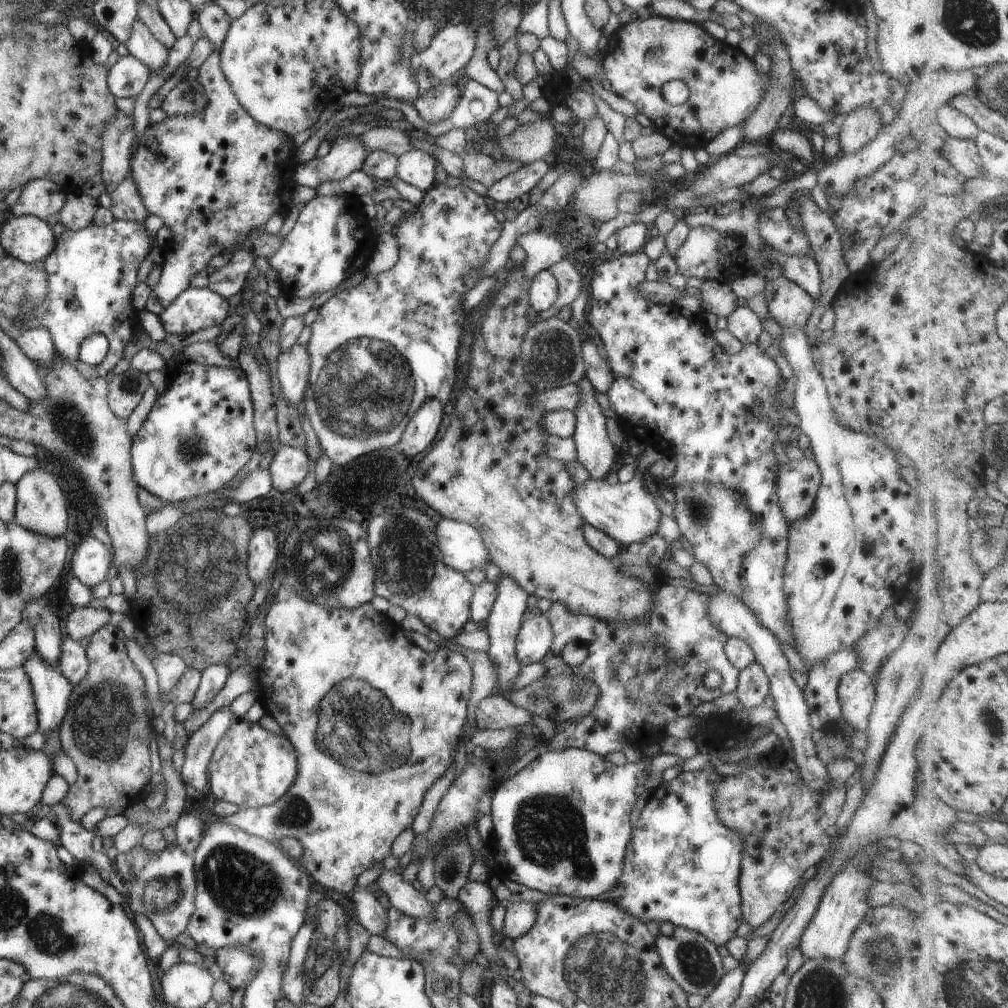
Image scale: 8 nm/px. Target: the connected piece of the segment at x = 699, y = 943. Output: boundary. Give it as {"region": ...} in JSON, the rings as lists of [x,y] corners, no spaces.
{"region":[[[674,927],[671,936],[658,933],[655,945],[668,974],[688,994],[699,994],[705,998],[724,976],[725,970],[722,967],[722,957],[718,953],[718,947],[692,929]]]}

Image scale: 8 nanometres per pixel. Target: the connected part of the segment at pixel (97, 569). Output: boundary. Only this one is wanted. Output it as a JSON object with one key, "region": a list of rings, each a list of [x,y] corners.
{"region":[[[86,535],[74,549],[71,574],[82,584],[93,587],[106,579],[110,566],[110,550],[92,535]]]}

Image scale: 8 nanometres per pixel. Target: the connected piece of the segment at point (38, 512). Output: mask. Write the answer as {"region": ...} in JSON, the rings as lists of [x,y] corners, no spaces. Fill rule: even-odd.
{"region":[[[37,467],[36,470],[24,474],[17,482],[16,488],[17,503],[13,522],[28,530],[55,539],[57,536],[64,536],[63,534],[68,528],[68,516],[72,516],[72,514],[66,508],[66,494],[58,484],[58,478]]]}

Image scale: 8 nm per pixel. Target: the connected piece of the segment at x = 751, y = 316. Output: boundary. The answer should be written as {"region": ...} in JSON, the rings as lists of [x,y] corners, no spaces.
{"region":[[[740,305],[732,314],[727,316],[727,329],[743,345],[751,345],[758,341],[758,336],[762,334],[762,321],[760,317],[750,307]]]}

